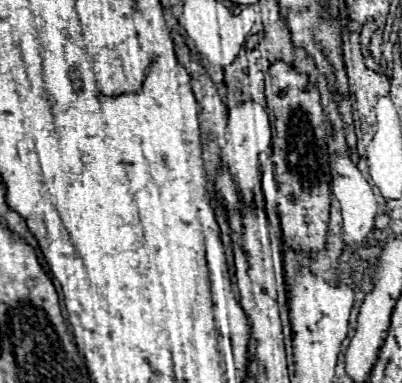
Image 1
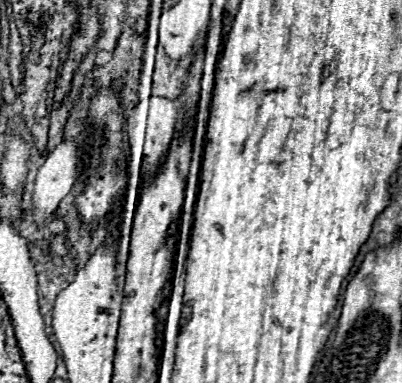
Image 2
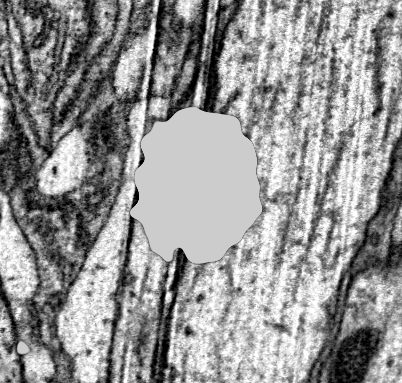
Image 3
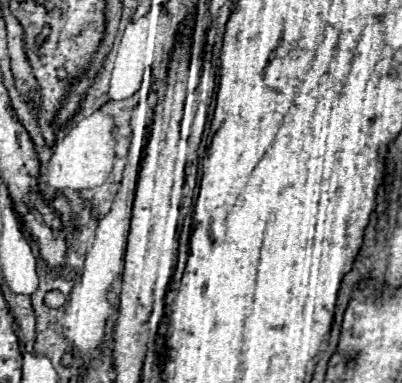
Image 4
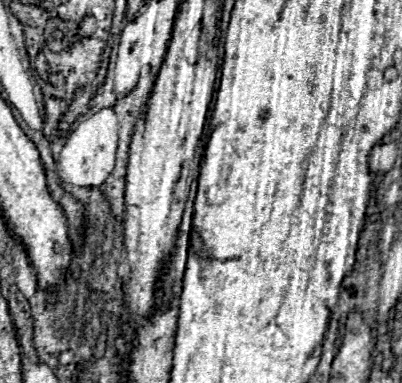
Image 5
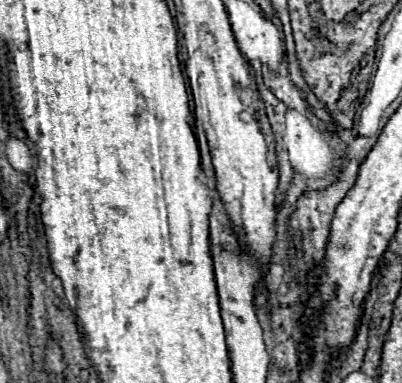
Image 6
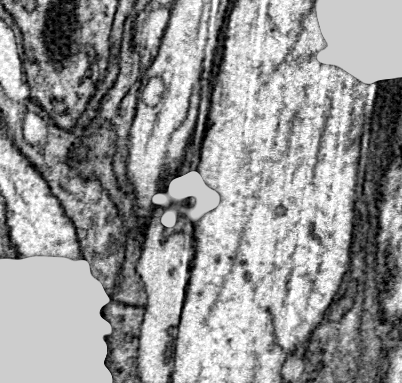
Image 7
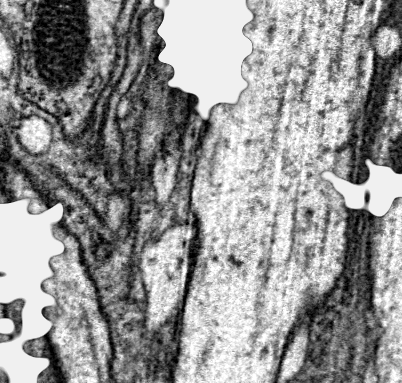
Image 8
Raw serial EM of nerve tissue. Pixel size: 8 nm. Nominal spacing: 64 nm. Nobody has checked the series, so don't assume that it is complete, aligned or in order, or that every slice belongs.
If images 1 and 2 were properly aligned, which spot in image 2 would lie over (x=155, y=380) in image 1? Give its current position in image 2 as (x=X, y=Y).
(x=246, y=380)

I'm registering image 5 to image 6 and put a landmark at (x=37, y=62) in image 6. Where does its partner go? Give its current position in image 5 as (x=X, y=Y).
(x=364, y=62)

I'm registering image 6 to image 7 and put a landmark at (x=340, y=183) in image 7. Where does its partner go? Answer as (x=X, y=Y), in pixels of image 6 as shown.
(x=61, y=183)

